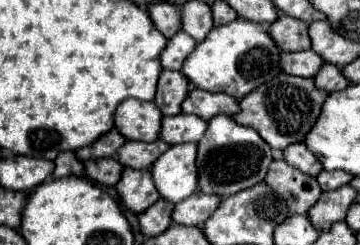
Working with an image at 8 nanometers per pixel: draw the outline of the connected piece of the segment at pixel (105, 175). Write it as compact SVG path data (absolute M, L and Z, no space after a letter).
M95 158L85 162L85 174L101 186L115 186L121 178L121 172L123 164L119 164L115 158Z

